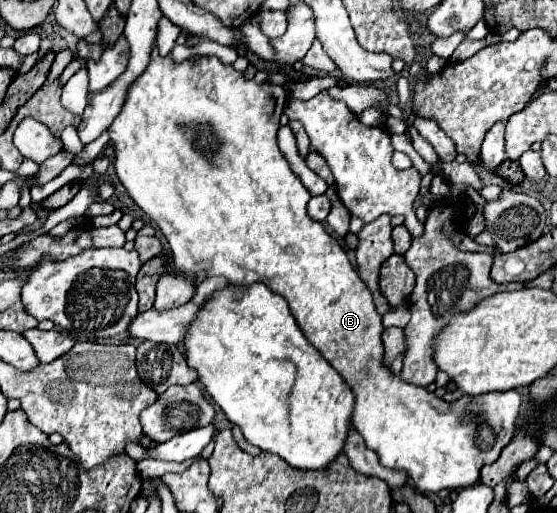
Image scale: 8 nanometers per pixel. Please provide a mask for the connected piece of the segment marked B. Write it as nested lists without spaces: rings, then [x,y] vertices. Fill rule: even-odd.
[[[154,47],[148,69],[132,83],[120,115],[108,129],[116,149],[116,175],[136,205],[156,221],[162,235],[168,239],[174,265],[184,277],[198,279],[200,273],[206,273],[206,279],[210,279],[220,275],[226,277],[230,285],[244,287],[262,281],[270,291],[288,301],[308,341],[316,345],[322,357],[352,385],[356,395],[354,429],[364,437],[366,447],[378,453],[384,467],[406,471],[420,493],[438,493],[440,489],[458,491],[480,483],[482,465],[494,463],[514,437],[514,425],[522,405],[520,391],[484,393],[478,397],[464,395],[460,401],[448,403],[426,387],[406,383],[400,375],[388,371],[382,363],[382,315],[374,307],[372,293],[362,283],[336,239],[326,233],[322,223],[308,217],[306,203],[312,195],[292,173],[276,145],[284,103],[284,87],[268,81],[248,81],[232,65],[222,65],[216,57],[198,57],[194,63],[184,61],[172,65],[172,57],[160,57]],[[180,123],[184,123],[184,127],[192,127],[192,123],[212,123],[212,127],[220,131],[224,151],[220,151],[220,159],[216,159],[212,167],[192,151],[192,143],[188,143],[188,135],[180,131]],[[462,415],[472,415],[472,419],[462,423]]]

